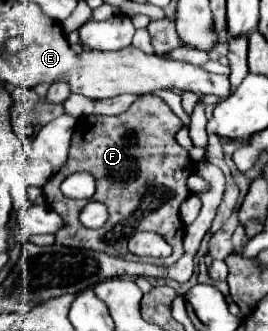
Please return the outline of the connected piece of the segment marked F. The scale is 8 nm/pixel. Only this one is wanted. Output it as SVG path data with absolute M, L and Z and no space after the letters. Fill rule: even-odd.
M141 95L125 113L115 115L115 117L105 117L105 115L89 115L89 117L81 117L77 121L77 129L71 141L71 149L69 149L69 159L65 163L65 167L43 187L45 193L45 201L49 203L51 209L55 209L63 221L67 221L67 225L63 225L63 229L59 229L57 243L59 245L67 245L67 247L81 247L81 249L95 249L95 251L103 251L107 255L115 255L115 257L125 257L129 259L129 249L127 249L127 241L135 231L155 231L153 227L159 227L159 235L165 237L165 241L173 247L173 255L167 259L159 259L159 265L173 265L181 255L183 255L183 221L179 217L179 205L189 197L189 187L187 187L187 177L195 171L193 169L193 161L189 159L189 151L183 149L177 141L175 141L175 133L183 127L181 119L169 109L169 105L165 101L161 101L155 95ZM75 171L87 171L95 177L97 181L97 191L91 197L93 201L103 201L109 209L109 221L105 223L105 227L93 231L93 229L85 229L79 223L79 211L83 209L83 205L87 203L87 199L81 201L73 201L69 197L65 197L59 189L61 181L65 175L75 173Z

